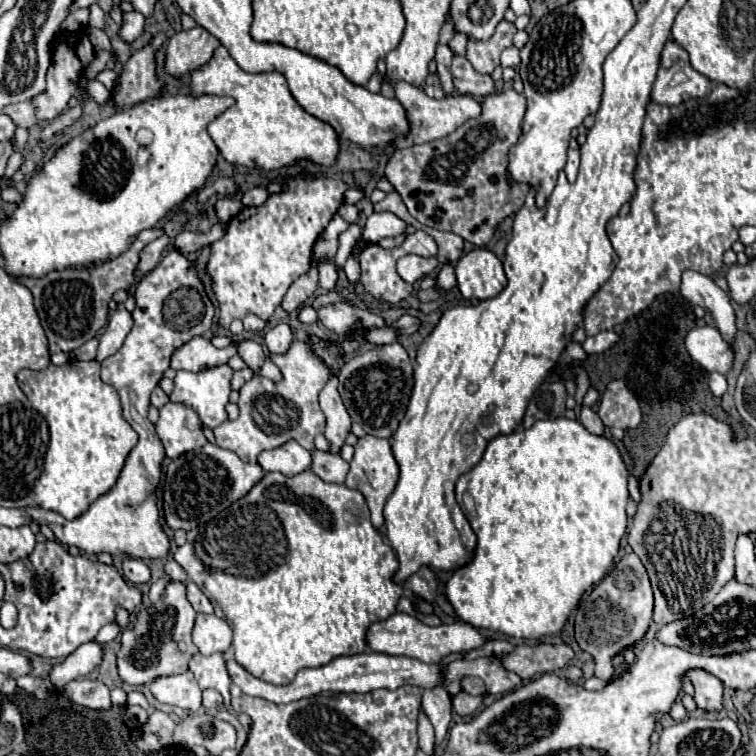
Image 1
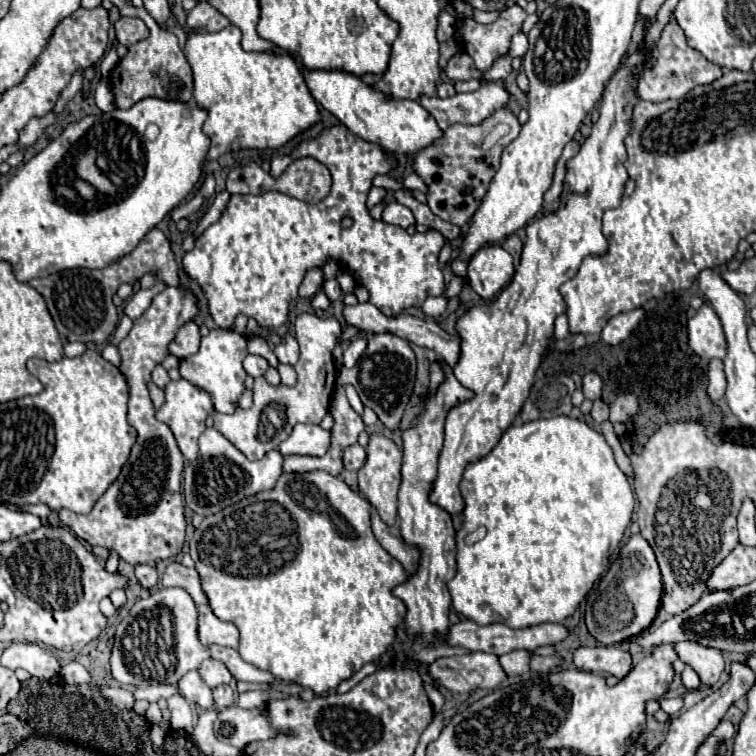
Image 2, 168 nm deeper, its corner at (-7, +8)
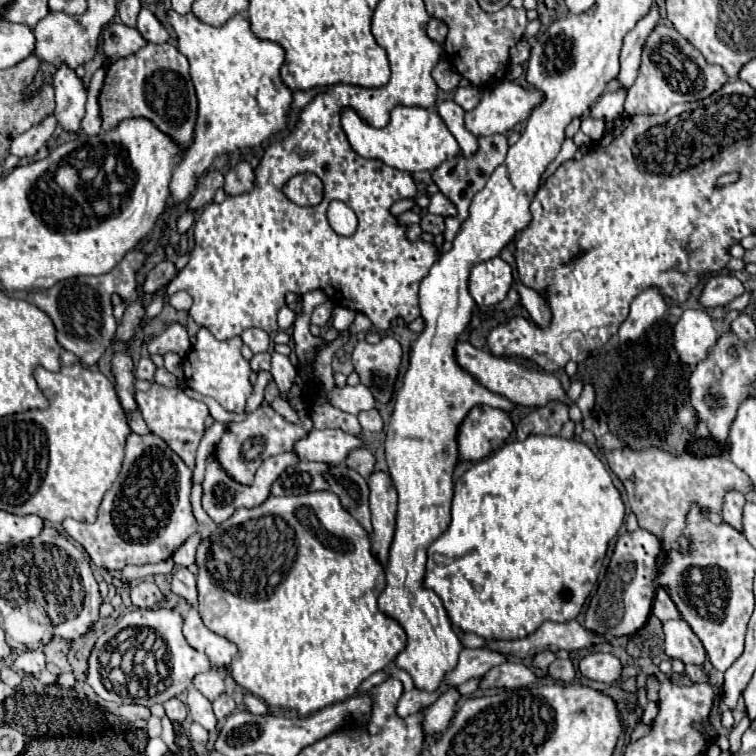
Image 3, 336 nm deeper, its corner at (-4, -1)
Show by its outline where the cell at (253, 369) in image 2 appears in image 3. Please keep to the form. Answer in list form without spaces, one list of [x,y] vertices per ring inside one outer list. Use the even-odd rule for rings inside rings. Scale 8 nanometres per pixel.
[[[257,353],[257,355],[253,355],[253,359],[249,361],[251,371],[253,371],[253,373],[269,371],[269,361],[271,361],[271,355],[269,355],[269,353]]]

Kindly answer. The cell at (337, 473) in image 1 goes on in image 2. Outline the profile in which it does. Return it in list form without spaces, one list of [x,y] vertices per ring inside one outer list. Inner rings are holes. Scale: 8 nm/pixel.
[[[352,444],[344,450],[344,468],[346,470],[360,470],[360,458],[362,458],[362,464],[366,462],[366,448],[360,448],[360,444]]]

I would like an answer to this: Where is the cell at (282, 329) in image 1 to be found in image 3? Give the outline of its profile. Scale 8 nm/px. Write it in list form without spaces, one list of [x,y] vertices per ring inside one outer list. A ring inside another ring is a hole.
[[[273,353],[271,355],[271,375],[273,375],[273,379],[275,379],[275,383],[281,391],[281,397],[287,399],[287,391],[289,391],[289,387],[293,385],[295,377],[297,377],[297,369],[291,363],[291,359],[285,357],[285,355]]]

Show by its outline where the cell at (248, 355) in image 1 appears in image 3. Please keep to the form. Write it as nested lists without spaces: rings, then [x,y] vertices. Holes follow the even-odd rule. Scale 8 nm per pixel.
[[[275,397],[275,399],[273,399],[273,403],[271,403],[271,407],[273,407],[279,415],[283,415],[285,419],[289,419],[289,421],[297,421],[297,413],[293,411],[293,407],[291,407],[285,399]]]

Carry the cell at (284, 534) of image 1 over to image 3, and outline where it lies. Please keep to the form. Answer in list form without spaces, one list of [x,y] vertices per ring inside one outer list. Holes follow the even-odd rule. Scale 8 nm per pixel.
[[[311,491],[305,495],[291,495],[291,497],[275,497],[271,495],[263,505],[255,509],[237,509],[227,521],[223,521],[215,533],[201,541],[197,549],[197,589],[199,589],[199,615],[203,623],[217,635],[233,641],[239,649],[239,653],[231,661],[233,679],[243,689],[251,691],[253,695],[261,697],[271,707],[283,707],[283,709],[295,709],[299,717],[307,717],[307,713],[319,711],[327,705],[333,705],[337,701],[343,701],[351,697],[359,683],[371,677],[373,673],[387,667],[399,651],[405,649],[407,635],[403,627],[391,619],[389,615],[383,615],[383,611],[377,607],[377,597],[387,587],[385,569],[379,563],[379,559],[371,551],[371,539],[367,531],[355,521],[355,517],[343,509],[339,497],[333,491]]]

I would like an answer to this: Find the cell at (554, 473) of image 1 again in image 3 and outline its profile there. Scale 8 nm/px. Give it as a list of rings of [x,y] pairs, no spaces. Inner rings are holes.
[[[529,435],[525,441],[509,441],[501,449],[497,449],[493,455],[489,455],[483,461],[473,463],[457,481],[453,487],[453,505],[451,505],[451,525],[449,529],[429,547],[429,561],[427,561],[427,575],[425,575],[425,587],[433,589],[439,599],[443,601],[443,607],[447,609],[447,615],[455,627],[461,631],[477,633],[483,639],[521,639],[529,633],[533,633],[541,623],[555,621],[565,623],[575,619],[593,585],[597,583],[599,565],[607,555],[609,541],[617,537],[623,521],[625,521],[625,503],[621,499],[621,493],[617,491],[605,463],[585,445],[577,439],[565,439],[559,435]],[[444,557],[451,558],[451,563],[446,563]]]

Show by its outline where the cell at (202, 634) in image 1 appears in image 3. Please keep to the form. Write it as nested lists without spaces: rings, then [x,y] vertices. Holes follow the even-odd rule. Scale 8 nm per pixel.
[[[189,609],[187,617],[185,617],[185,625],[183,625],[183,635],[193,649],[203,651],[215,665],[229,665],[237,653],[235,643],[209,631],[203,625],[197,609]]]

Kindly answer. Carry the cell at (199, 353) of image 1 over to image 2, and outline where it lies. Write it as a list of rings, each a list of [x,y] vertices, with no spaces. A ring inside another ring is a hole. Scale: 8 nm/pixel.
[[[188,322],[178,330],[174,340],[168,344],[168,352],[174,354],[176,358],[186,358],[190,354],[196,354],[198,346],[200,346],[198,326],[194,322]]]

